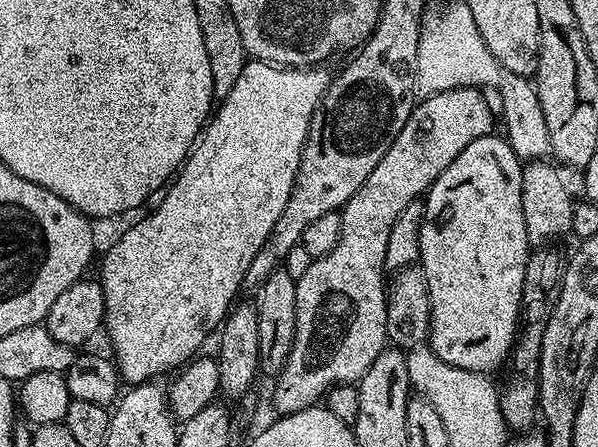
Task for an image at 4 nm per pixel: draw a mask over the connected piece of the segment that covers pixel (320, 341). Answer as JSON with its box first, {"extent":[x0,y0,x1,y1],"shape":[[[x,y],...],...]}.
{"extent":[273,87,492,414],"shape":[[[468,87],[466,89],[450,89],[449,91],[441,91],[440,93],[424,96],[412,109],[405,127],[401,127],[401,135],[397,135],[397,139],[393,139],[393,147],[389,147],[389,151],[385,151],[385,159],[381,159],[381,163],[377,163],[377,167],[373,167],[373,172],[370,173],[369,179],[365,179],[365,183],[361,183],[359,190],[343,206],[341,210],[341,235],[339,236],[339,242],[333,247],[333,251],[329,251],[323,257],[314,258],[310,262],[311,266],[303,274],[298,274],[297,307],[295,308],[297,311],[297,331],[293,339],[293,351],[289,351],[289,359],[285,363],[285,367],[280,371],[278,377],[274,378],[275,395],[273,405],[280,414],[296,413],[302,409],[318,406],[336,385],[350,385],[358,382],[359,378],[365,375],[365,371],[369,371],[373,359],[377,359],[377,355],[383,353],[385,346],[388,344],[387,328],[385,327],[388,282],[385,277],[383,281],[383,276],[385,276],[385,246],[389,243],[389,231],[393,227],[393,223],[397,223],[401,211],[405,211],[405,207],[409,207],[409,203],[420,200],[427,190],[431,188],[432,183],[443,174],[445,167],[449,167],[449,163],[453,163],[453,159],[457,159],[457,155],[461,155],[461,151],[465,151],[465,147],[469,147],[469,143],[473,143],[473,139],[481,139],[492,132],[491,105],[482,95],[484,96],[478,88]]]}

